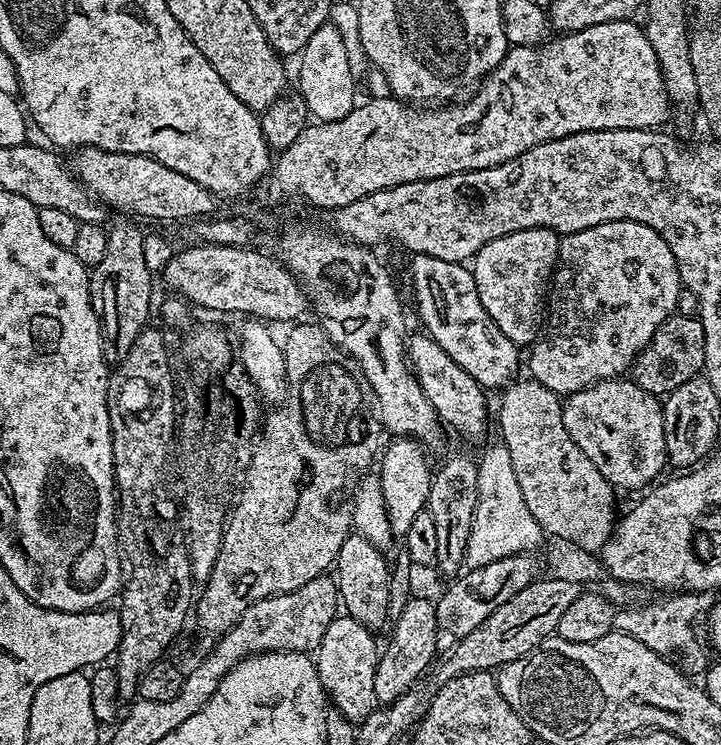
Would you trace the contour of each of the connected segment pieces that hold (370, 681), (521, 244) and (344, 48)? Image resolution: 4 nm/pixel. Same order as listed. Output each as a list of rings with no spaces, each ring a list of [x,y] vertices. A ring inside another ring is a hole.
[[[338,614],[326,626],[326,634],[322,634],[322,642],[315,649],[314,659],[318,678],[324,687],[324,695],[331,707],[337,708],[345,719],[351,722],[365,720],[377,707],[374,694],[374,674],[378,659],[378,644],[373,629],[362,626],[362,622],[354,622],[347,614]]]
[[[527,228],[494,238],[471,261],[478,298],[486,314],[517,346],[531,346],[541,335],[546,320],[546,293],[560,258],[560,241],[561,237],[549,228]]]
[[[331,24],[322,25],[300,53],[299,93],[305,100],[309,113],[321,123],[344,120],[356,106],[356,84],[348,54],[349,45],[341,32]]]

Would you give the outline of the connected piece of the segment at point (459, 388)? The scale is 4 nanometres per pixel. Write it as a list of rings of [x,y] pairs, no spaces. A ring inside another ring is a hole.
[[[420,334],[413,346],[411,343],[410,354],[414,361],[415,374],[421,386],[423,386],[426,400],[436,412],[443,425],[454,428],[458,435],[465,436],[468,440],[480,440],[488,432],[488,412],[486,410],[485,389],[477,383],[476,379],[460,366],[432,338],[426,334]]]

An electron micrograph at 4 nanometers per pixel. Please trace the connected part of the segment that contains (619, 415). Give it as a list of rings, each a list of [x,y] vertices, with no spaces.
[[[632,379],[600,380],[592,387],[578,390],[567,397],[562,407],[562,422],[566,422],[566,434],[570,434],[570,438],[578,442],[578,450],[582,450],[582,454],[586,454],[586,458],[590,458],[590,462],[594,462],[594,466],[598,466],[598,470],[602,470],[604,477],[617,489],[647,489],[657,479],[655,476],[666,468],[668,451],[664,433],[663,403],[646,390],[642,390],[642,386],[638,386]]]

